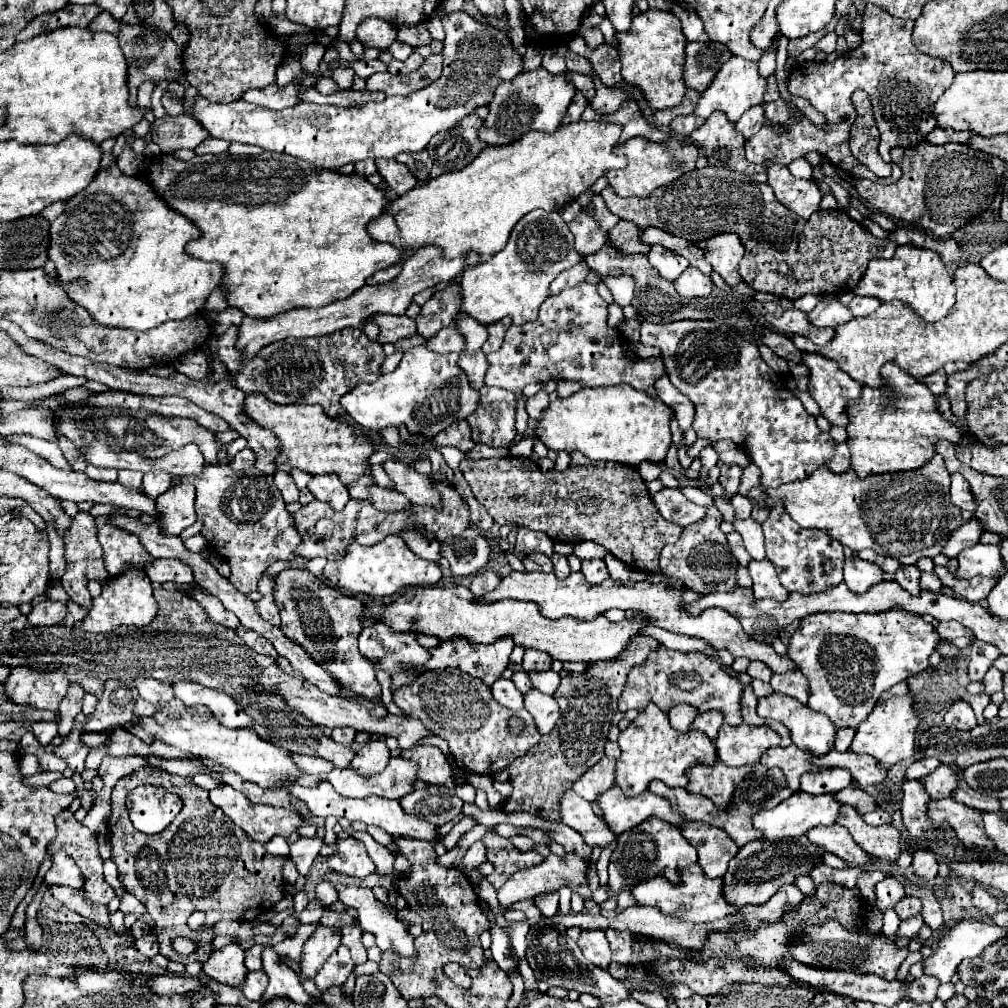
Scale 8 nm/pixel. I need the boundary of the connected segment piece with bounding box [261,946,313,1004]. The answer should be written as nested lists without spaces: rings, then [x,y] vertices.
[[[265,946],[265,950],[263,950],[263,972],[269,974],[269,986],[263,992],[261,1002],[265,998],[273,998],[273,996],[289,996],[291,1000],[297,1000],[303,1004],[313,1002],[313,996],[309,996],[301,988],[297,974],[289,966],[279,964],[279,956],[271,950],[271,946]]]

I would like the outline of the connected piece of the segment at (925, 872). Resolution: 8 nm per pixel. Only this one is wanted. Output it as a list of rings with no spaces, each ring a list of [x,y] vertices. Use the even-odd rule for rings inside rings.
[[[923,846],[923,850],[917,850],[913,854],[913,866],[919,878],[931,882],[937,876],[937,852],[929,846]]]

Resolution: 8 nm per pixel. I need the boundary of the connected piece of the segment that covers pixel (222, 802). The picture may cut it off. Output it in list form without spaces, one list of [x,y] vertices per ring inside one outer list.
[[[223,784],[219,788],[213,788],[209,792],[209,798],[211,802],[221,808],[239,828],[243,828],[249,838],[265,844],[269,838],[273,838],[275,834],[283,836],[283,838],[289,838],[299,826],[301,826],[301,816],[295,812],[295,810],[289,810],[289,808],[281,808],[281,806],[267,806],[267,804],[253,804],[245,794],[233,790],[229,784]]]

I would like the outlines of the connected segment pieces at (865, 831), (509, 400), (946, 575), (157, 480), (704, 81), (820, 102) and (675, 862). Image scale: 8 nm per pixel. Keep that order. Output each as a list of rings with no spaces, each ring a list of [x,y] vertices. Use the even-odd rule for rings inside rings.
[[[841,806],[837,824],[845,826],[855,842],[869,854],[885,860],[897,860],[899,852],[907,848],[913,854],[911,844],[905,840],[905,836],[893,826],[893,824],[881,824],[881,826],[867,826],[863,818],[851,808]]]
[[[481,388],[479,404],[489,404],[489,408],[479,406],[469,418],[471,440],[487,446],[509,446],[515,436],[515,410],[517,400],[515,394],[503,388]]]
[[[939,565],[935,566],[935,574],[941,578],[941,582],[945,586],[949,586],[955,594],[959,594],[959,598],[965,598],[969,602],[981,602],[983,598],[989,596],[991,588],[997,584],[995,578],[971,578],[971,580],[966,580],[951,576],[947,568]]]
[[[149,472],[143,476],[143,494],[157,498],[159,494],[163,494],[167,488],[171,486],[171,476],[167,472]]]
[[[689,42],[685,50],[685,84],[697,92],[707,90],[711,78],[715,78],[715,70],[733,56],[727,46],[719,46],[719,42]]]
[[[867,4],[863,10],[863,26],[861,26],[861,46],[845,52],[841,56],[837,56],[833,62],[805,62],[805,64],[797,64],[787,80],[789,92],[807,98],[823,116],[825,116],[825,126],[815,126],[809,118],[801,116],[789,116],[785,118],[783,132],[775,130],[775,124],[765,124],[755,136],[751,136],[745,144],[747,150],[747,158],[753,164],[763,164],[765,160],[773,160],[777,164],[789,164],[795,158],[805,156],[807,152],[819,152],[823,158],[827,158],[837,170],[841,170],[843,174],[855,178],[855,180],[870,179],[883,185],[892,184],[899,180],[901,169],[897,164],[892,164],[890,158],[890,150],[893,146],[917,146],[925,140],[925,136],[935,128],[935,118],[931,116],[931,110],[935,108],[935,102],[939,100],[939,96],[951,86],[955,70],[951,70],[949,62],[943,62],[941,58],[931,58],[929,54],[923,54],[915,48],[913,40],[911,40],[911,30],[915,26],[915,20],[901,20],[901,18],[891,18],[891,14],[887,14],[883,8],[879,6],[871,6]],[[855,90],[865,90],[871,98],[871,106],[873,106],[873,118],[879,126],[879,134],[881,140],[878,146],[878,152],[887,162],[891,162],[893,166],[893,174],[887,179],[875,176],[871,170],[867,170],[867,166],[863,166],[861,162],[855,162],[855,156],[849,150],[849,126],[855,118],[855,110],[851,106],[851,94]]]
[[[647,818],[645,822],[641,822],[639,826],[635,826],[629,832],[623,832],[619,836],[619,844],[611,854],[611,862],[609,862],[609,886],[611,886],[611,894],[619,892],[623,886],[631,888],[635,886],[639,880],[643,880],[645,876],[653,876],[659,870],[665,870],[665,876],[675,882],[677,870],[687,868],[689,864],[697,862],[697,854],[695,848],[687,842],[687,838],[683,838],[681,830],[677,826],[671,826],[669,822],[663,822],[661,818]]]

